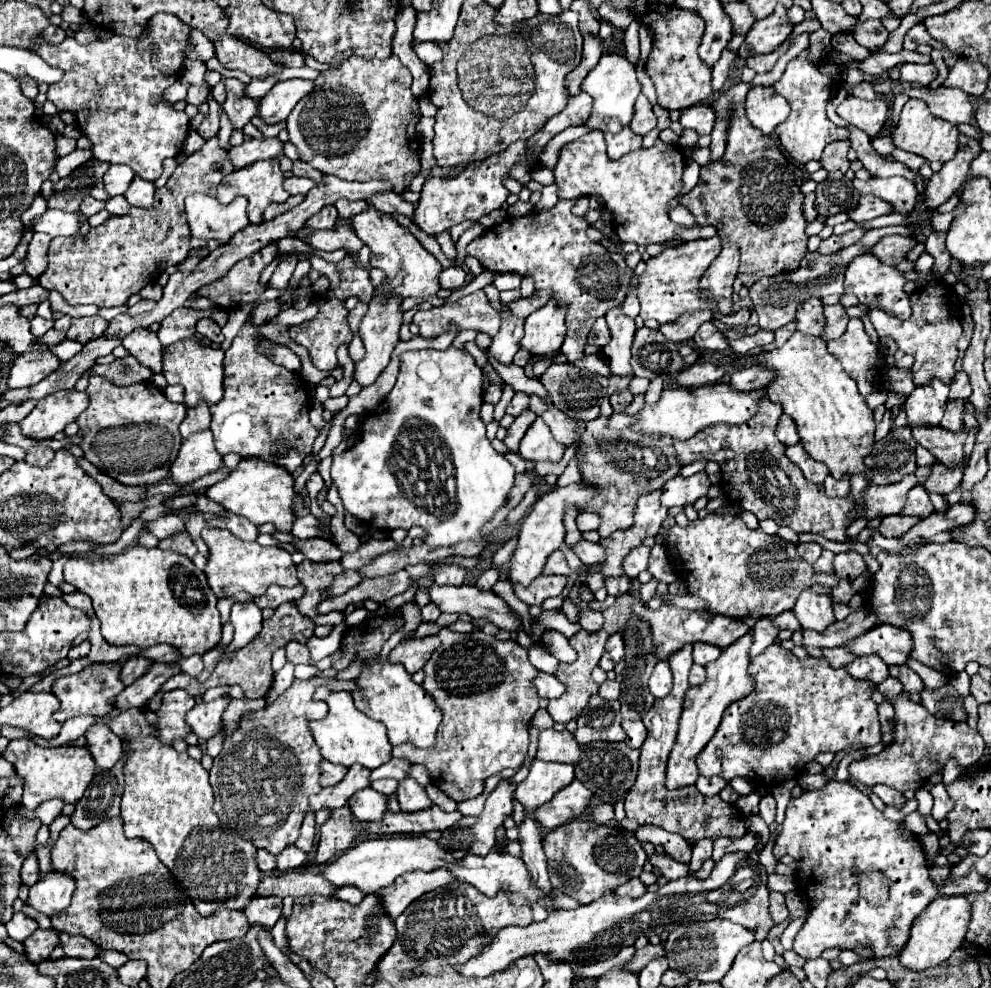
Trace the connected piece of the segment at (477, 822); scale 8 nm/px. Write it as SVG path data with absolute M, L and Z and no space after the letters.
M501 780L495 790L489 794L485 802L485 810L477 818L461 818L453 828L443 832L441 844L445 844L449 850L465 850L465 852L475 852L475 854L487 854L495 846L495 830L505 822L507 816L513 816L513 792L517 784L511 780Z

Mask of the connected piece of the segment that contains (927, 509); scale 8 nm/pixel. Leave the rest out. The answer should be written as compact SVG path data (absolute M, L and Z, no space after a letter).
M915 486L915 488L909 492L909 498L907 498L903 516L921 516L921 518L927 518L927 516L931 516L933 512L935 512L935 506L931 504L925 488Z

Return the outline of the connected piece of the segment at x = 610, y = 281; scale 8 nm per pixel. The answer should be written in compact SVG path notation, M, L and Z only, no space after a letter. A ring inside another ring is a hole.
M559 200L551 210L507 218L467 246L467 254L475 256L485 270L531 276L537 290L549 288L561 298L561 306L567 308L567 336L561 352L569 362L585 356L583 346L587 344L589 328L597 318L605 316L613 304L617 306L625 300L633 276L623 254L611 254L605 246L587 238L585 230L589 224L581 216L571 214L573 204L575 200Z

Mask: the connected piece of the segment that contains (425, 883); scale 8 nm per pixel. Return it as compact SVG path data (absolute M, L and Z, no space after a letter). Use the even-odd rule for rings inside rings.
M435 870L435 872L409 872L405 876L399 876L393 886L389 888L381 888L379 892L375 892L381 900L381 906L385 908L385 912L389 912L389 916L395 920L397 916L401 916L401 912L419 896L445 886L449 882L455 882L455 878L447 872L447 870Z

